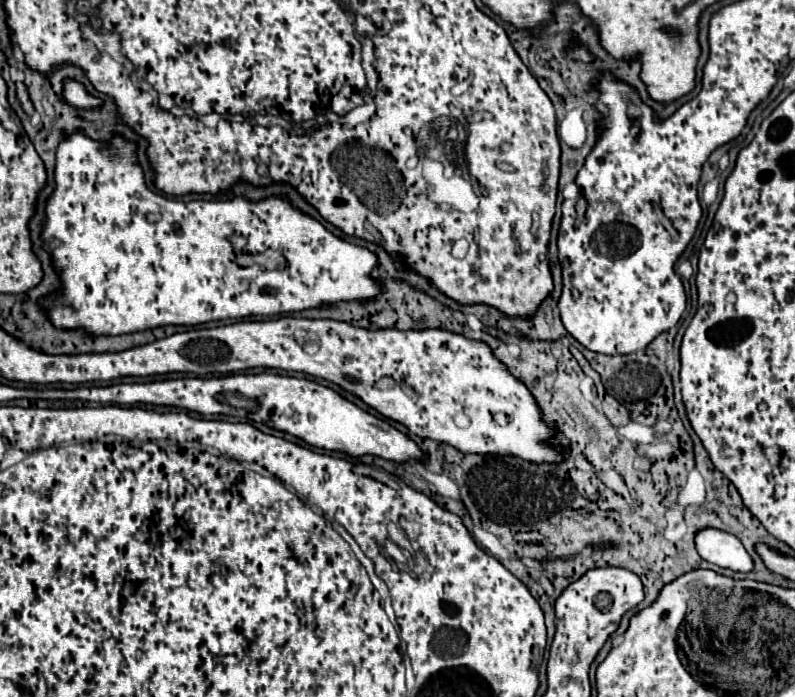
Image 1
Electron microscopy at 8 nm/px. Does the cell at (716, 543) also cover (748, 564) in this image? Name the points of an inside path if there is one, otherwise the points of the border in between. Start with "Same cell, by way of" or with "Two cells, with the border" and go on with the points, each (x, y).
Same cell, by way of (732, 555)

